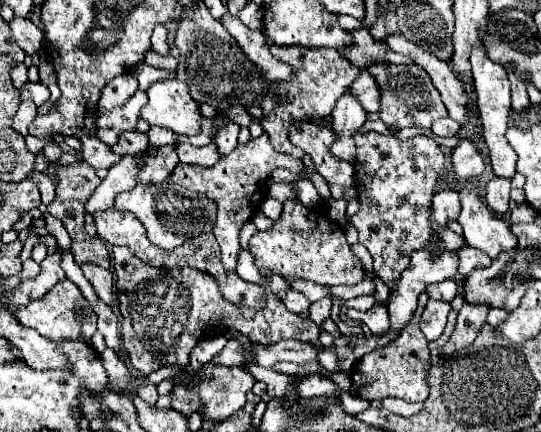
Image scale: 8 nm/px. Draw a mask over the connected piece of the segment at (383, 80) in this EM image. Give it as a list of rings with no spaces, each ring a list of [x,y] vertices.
[[[373,64],[373,66],[369,66],[369,72],[379,82],[381,120],[387,126],[395,126],[397,130],[401,130],[405,126],[419,126],[423,130],[429,130],[433,120],[447,116],[447,108],[437,92],[437,88],[433,86],[431,78],[427,76],[427,72],[423,72],[421,66],[417,66],[417,64],[409,64],[409,66],[405,66],[405,64],[389,64],[389,66]]]

